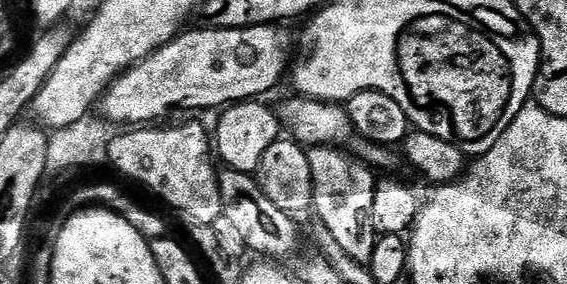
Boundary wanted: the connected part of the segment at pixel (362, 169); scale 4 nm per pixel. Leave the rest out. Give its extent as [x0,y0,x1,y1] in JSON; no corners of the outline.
[308,143,378,266]

